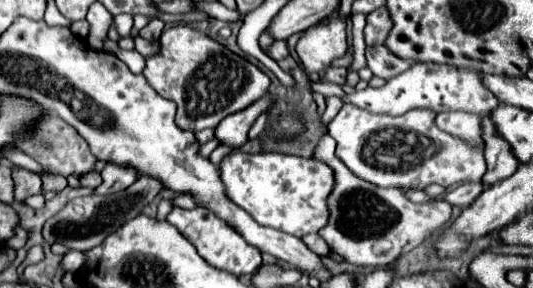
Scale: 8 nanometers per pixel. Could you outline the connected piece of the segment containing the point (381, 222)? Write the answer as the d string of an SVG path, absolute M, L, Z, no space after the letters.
M323 134L313 158L325 160L335 172L335 186L329 194L329 224L321 228L321 238L329 248L339 254L345 262L363 268L377 268L393 262L399 254L409 252L443 224L451 220L451 206L445 200L431 200L427 204L415 204L407 200L397 188L373 186L357 178L341 160L335 156L335 140Z

